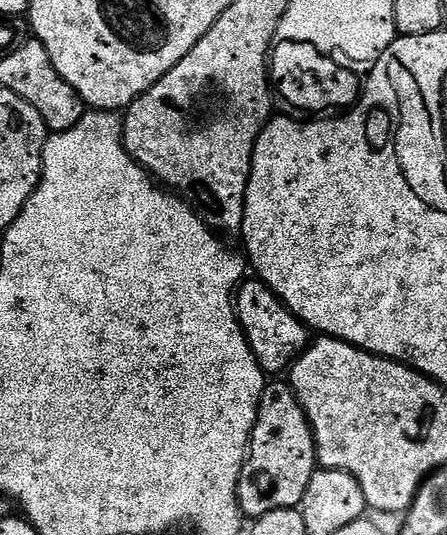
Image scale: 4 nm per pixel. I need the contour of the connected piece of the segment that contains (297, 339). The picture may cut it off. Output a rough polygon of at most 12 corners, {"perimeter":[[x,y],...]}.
{"perimeter":[[259,279],[236,319],[265,374],[304,353],[310,329]]}

